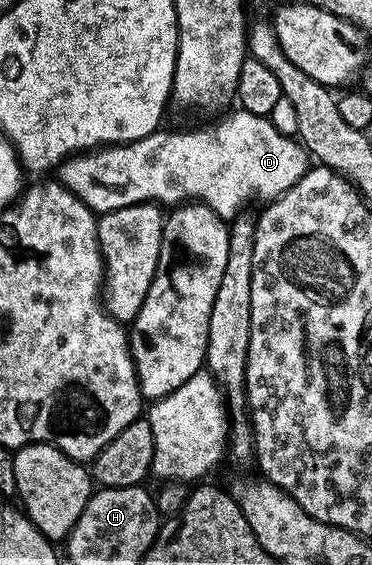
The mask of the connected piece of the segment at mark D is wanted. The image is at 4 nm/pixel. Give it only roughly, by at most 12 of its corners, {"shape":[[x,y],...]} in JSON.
{"shape":[[230,112],[66,157],[94,214],[196,199],[227,223],[311,167],[268,117]]}

